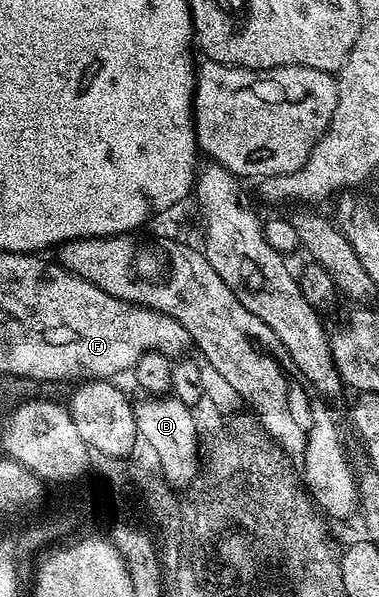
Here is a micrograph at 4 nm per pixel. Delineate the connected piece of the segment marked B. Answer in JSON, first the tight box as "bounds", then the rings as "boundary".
{"bounds":[136,396,200,487],"boundary":[[[152,396],[136,402],[137,437],[153,445],[160,457],[163,478],[173,487],[192,484],[200,472],[200,455],[196,428],[193,424],[193,409],[182,404],[175,396]]]}

